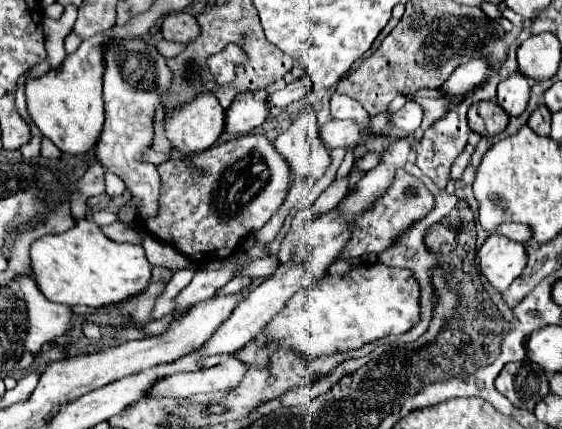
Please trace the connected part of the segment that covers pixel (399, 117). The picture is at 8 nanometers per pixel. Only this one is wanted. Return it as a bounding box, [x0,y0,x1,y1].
[389,101,423,133]

